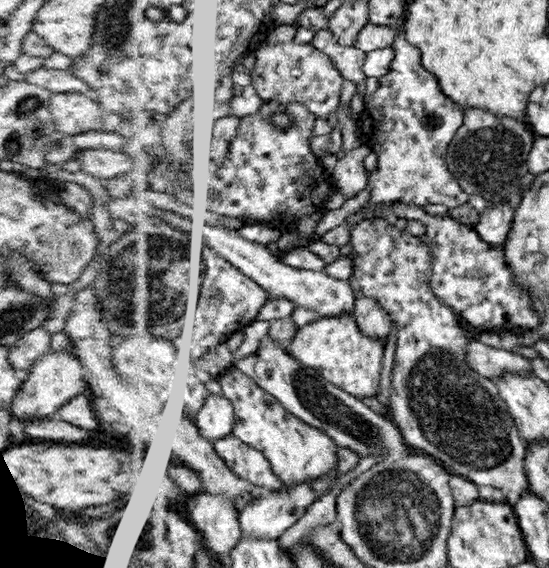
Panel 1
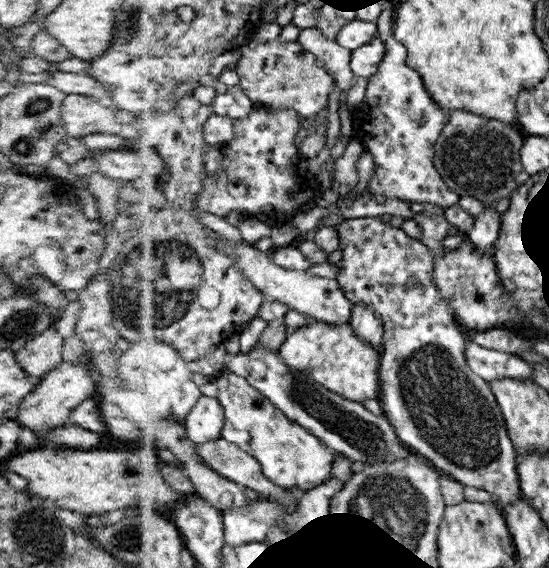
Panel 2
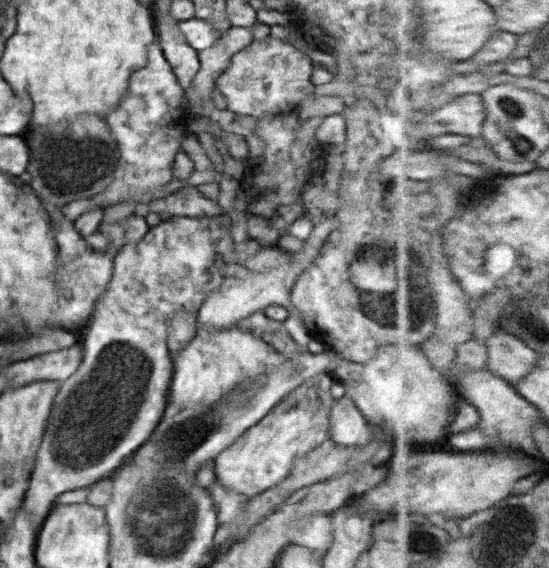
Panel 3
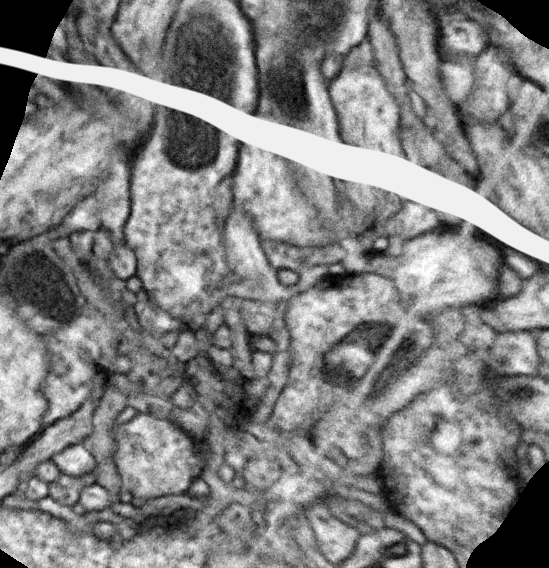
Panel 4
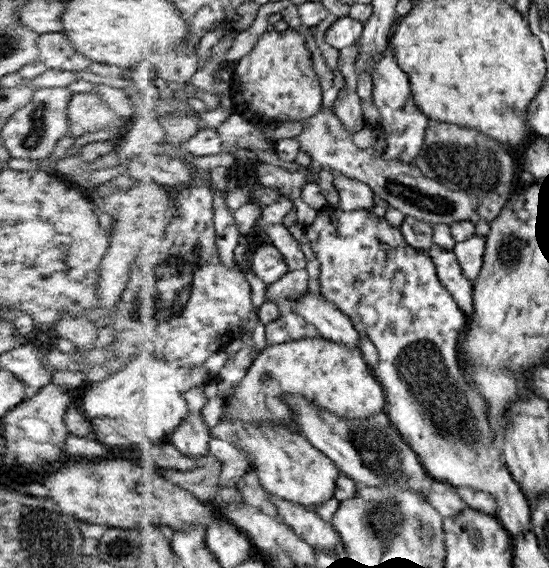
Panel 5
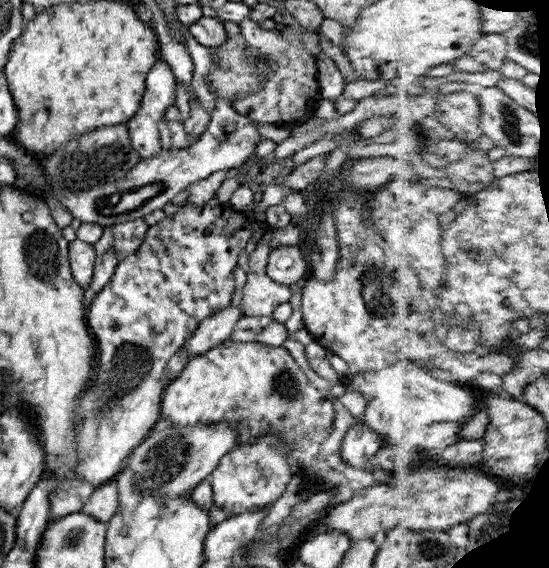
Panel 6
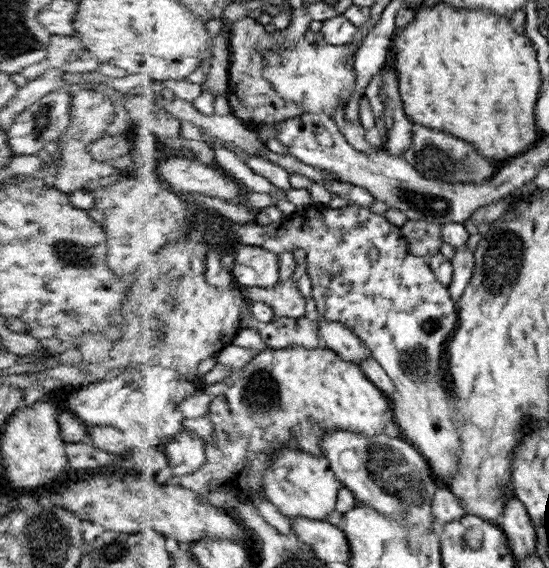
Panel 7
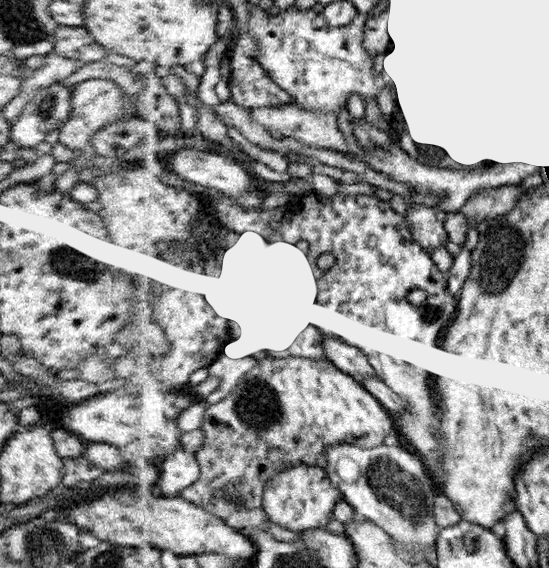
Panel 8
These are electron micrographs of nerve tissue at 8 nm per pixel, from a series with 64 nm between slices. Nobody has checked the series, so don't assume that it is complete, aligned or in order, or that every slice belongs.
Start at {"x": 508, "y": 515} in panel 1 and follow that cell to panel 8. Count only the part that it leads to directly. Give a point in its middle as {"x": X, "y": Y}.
{"x": 474, "y": 562}

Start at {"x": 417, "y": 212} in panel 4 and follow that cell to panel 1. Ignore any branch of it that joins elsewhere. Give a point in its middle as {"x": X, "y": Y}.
{"x": 218, "y": 420}

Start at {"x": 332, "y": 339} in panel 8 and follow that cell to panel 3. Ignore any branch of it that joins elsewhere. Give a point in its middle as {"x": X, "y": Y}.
{"x": 233, "y": 298}

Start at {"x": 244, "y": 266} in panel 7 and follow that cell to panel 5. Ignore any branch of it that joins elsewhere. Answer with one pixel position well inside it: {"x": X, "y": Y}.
{"x": 270, "y": 265}

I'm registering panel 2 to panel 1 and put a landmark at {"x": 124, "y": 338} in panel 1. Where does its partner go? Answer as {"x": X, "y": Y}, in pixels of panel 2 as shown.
{"x": 132, "y": 339}

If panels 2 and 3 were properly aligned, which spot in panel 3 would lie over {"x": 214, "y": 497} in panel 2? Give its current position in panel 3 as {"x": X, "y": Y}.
{"x": 334, "y": 497}

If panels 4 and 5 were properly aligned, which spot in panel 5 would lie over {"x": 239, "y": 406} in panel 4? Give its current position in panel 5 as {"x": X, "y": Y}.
{"x": 240, "y": 173}

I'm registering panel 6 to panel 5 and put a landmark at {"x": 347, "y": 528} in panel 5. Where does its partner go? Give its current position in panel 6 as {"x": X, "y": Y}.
{"x": 201, "y": 528}

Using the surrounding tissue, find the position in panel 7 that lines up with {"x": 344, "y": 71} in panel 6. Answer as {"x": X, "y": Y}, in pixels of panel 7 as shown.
{"x": 204, "y": 71}

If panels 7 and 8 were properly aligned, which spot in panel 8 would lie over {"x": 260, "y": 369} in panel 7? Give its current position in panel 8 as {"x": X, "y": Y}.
{"x": 258, "y": 375}

